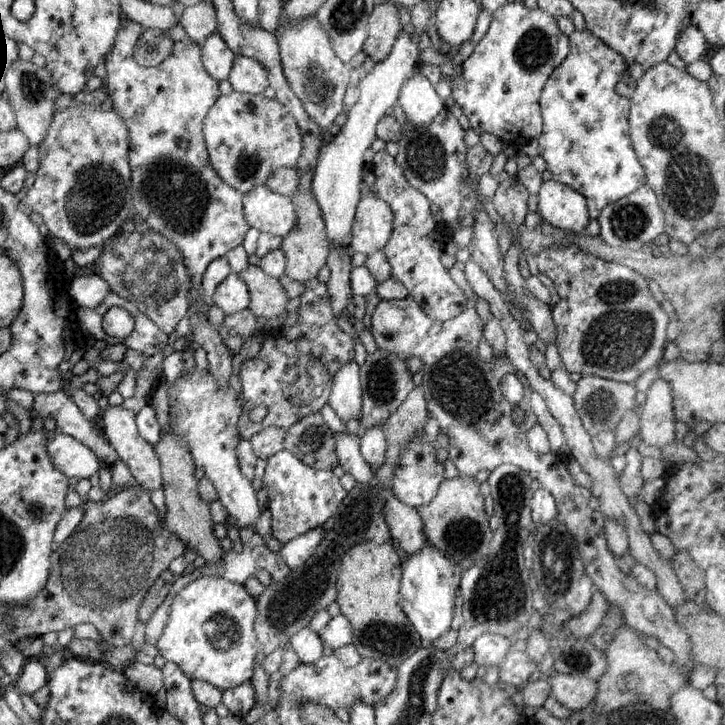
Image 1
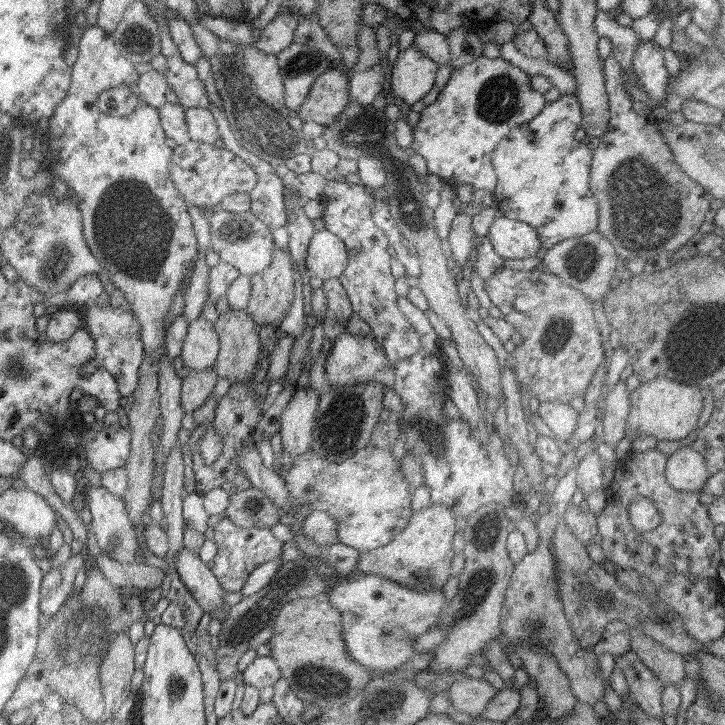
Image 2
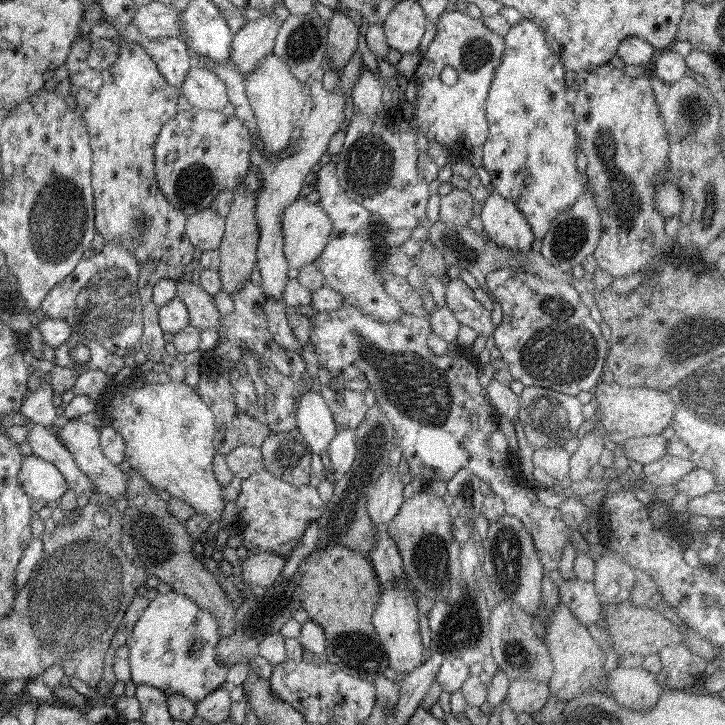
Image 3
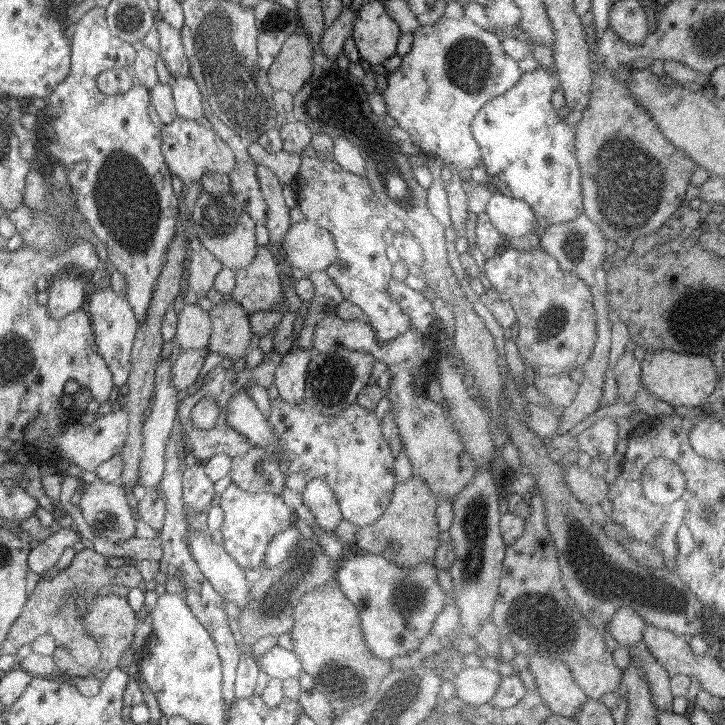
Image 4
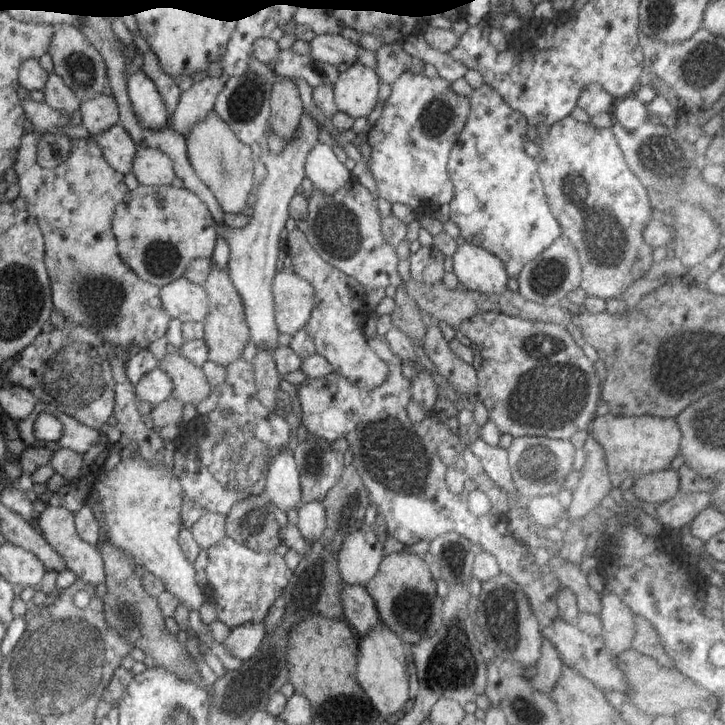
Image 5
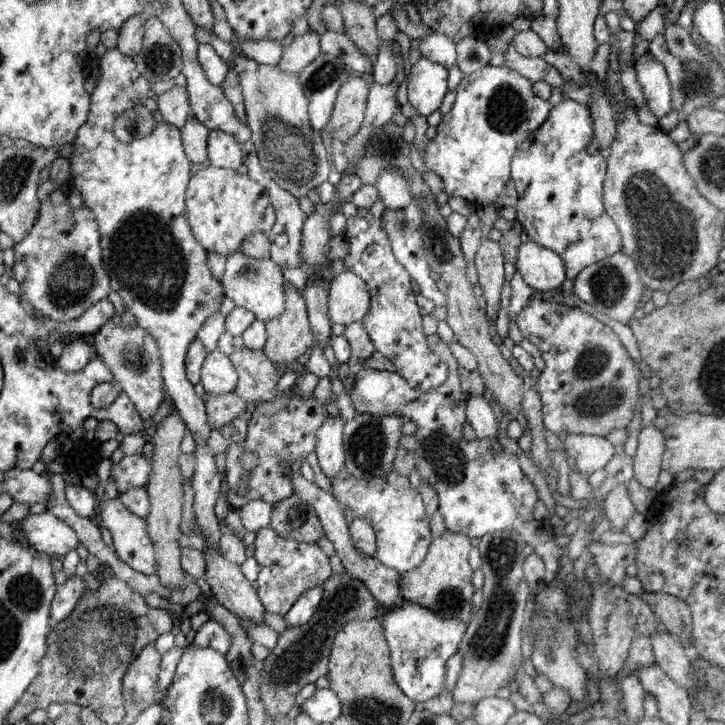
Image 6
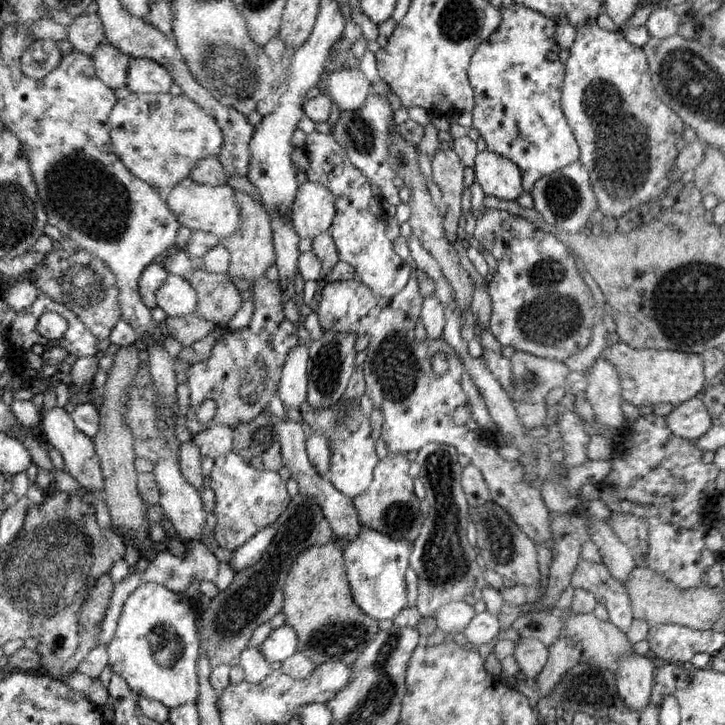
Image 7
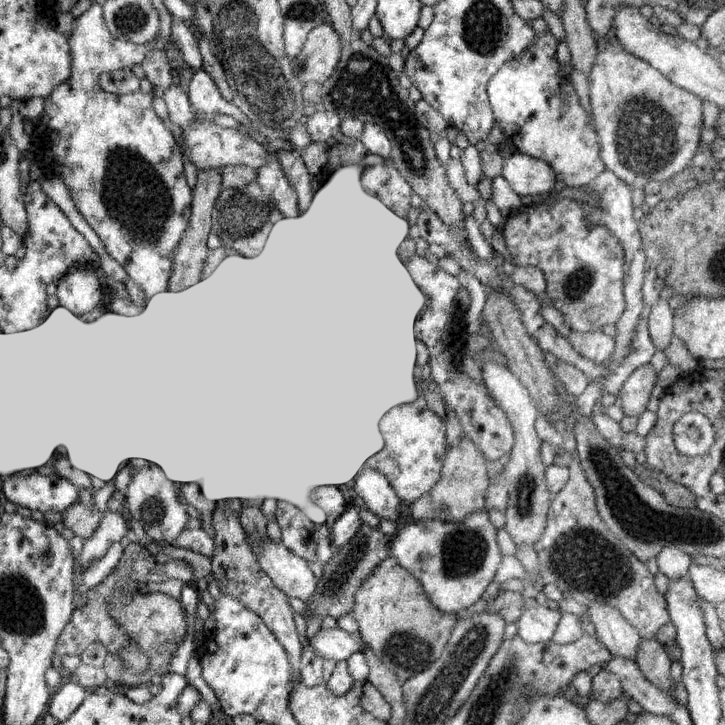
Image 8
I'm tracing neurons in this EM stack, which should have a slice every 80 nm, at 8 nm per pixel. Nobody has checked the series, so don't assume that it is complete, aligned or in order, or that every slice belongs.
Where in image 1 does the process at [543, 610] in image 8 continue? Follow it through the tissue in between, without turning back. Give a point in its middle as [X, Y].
[489, 650]

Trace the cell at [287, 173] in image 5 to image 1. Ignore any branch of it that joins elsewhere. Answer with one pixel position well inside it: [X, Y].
[337, 181]

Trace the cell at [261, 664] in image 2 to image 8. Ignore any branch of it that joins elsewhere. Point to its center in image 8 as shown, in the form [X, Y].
[337, 644]

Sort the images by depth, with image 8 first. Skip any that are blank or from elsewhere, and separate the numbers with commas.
8, 4, 2, 6, 7, 1, 5, 3

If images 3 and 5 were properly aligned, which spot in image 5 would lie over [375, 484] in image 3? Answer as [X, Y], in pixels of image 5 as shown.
[349, 547]

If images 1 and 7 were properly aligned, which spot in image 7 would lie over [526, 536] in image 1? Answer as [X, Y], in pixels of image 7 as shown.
[461, 509]

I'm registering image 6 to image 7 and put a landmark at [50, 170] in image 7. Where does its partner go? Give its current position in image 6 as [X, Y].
[122, 234]

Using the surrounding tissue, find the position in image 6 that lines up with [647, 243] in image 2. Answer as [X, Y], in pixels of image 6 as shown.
[667, 271]

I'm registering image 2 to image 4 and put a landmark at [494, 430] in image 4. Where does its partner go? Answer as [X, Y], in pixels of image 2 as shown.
[506, 453]

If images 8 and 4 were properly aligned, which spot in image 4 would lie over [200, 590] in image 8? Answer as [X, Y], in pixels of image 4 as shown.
[146, 595]

